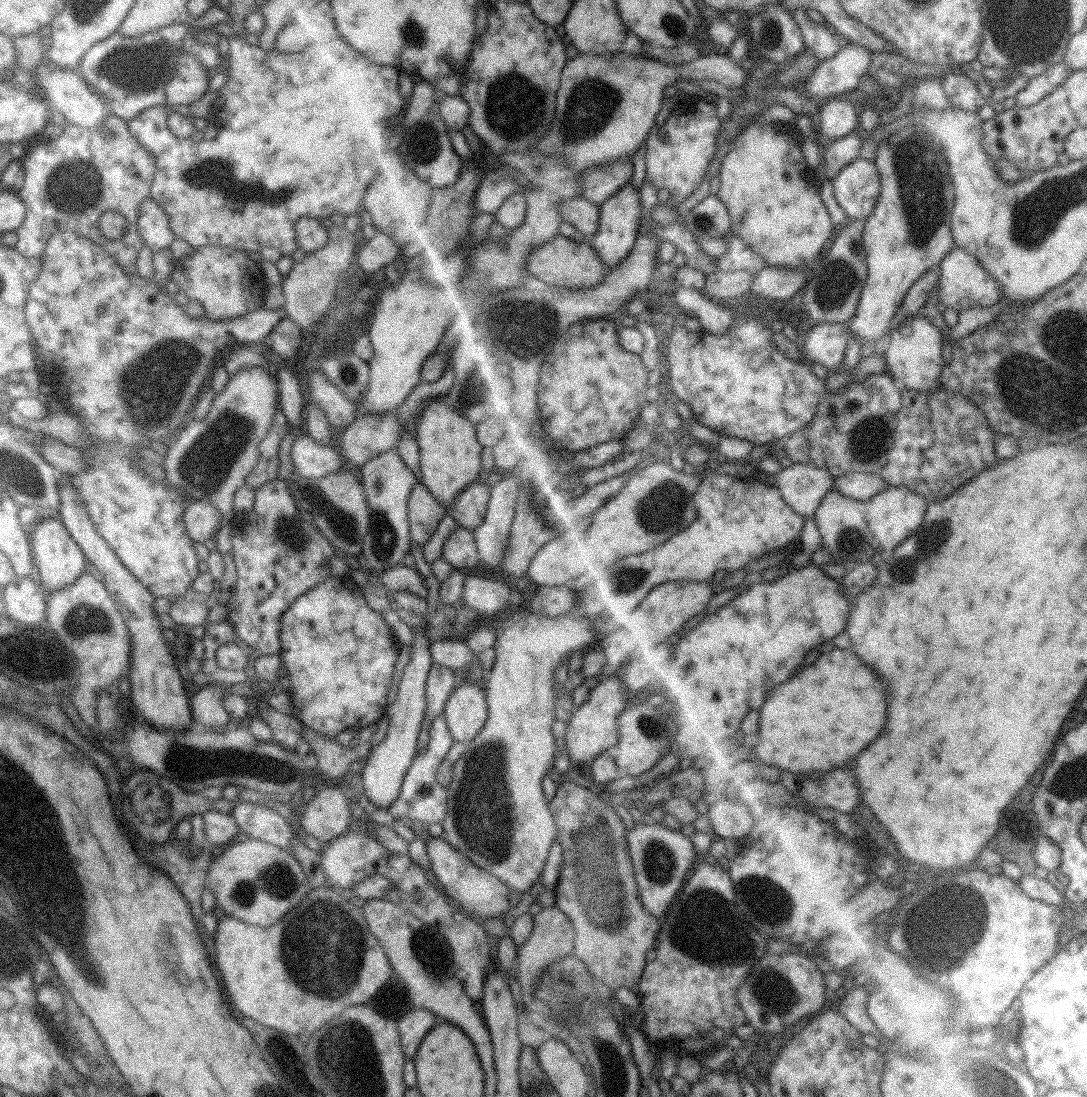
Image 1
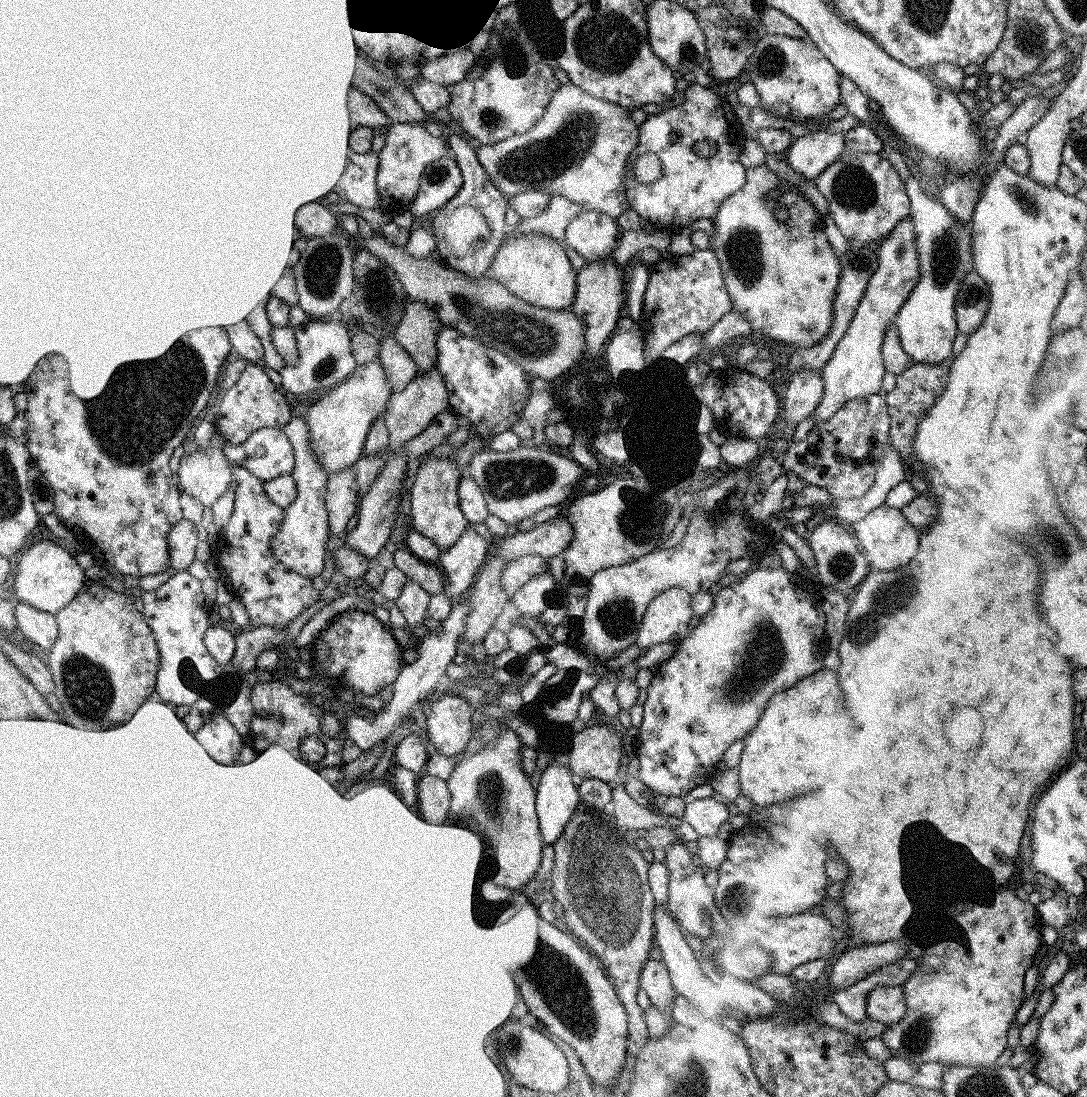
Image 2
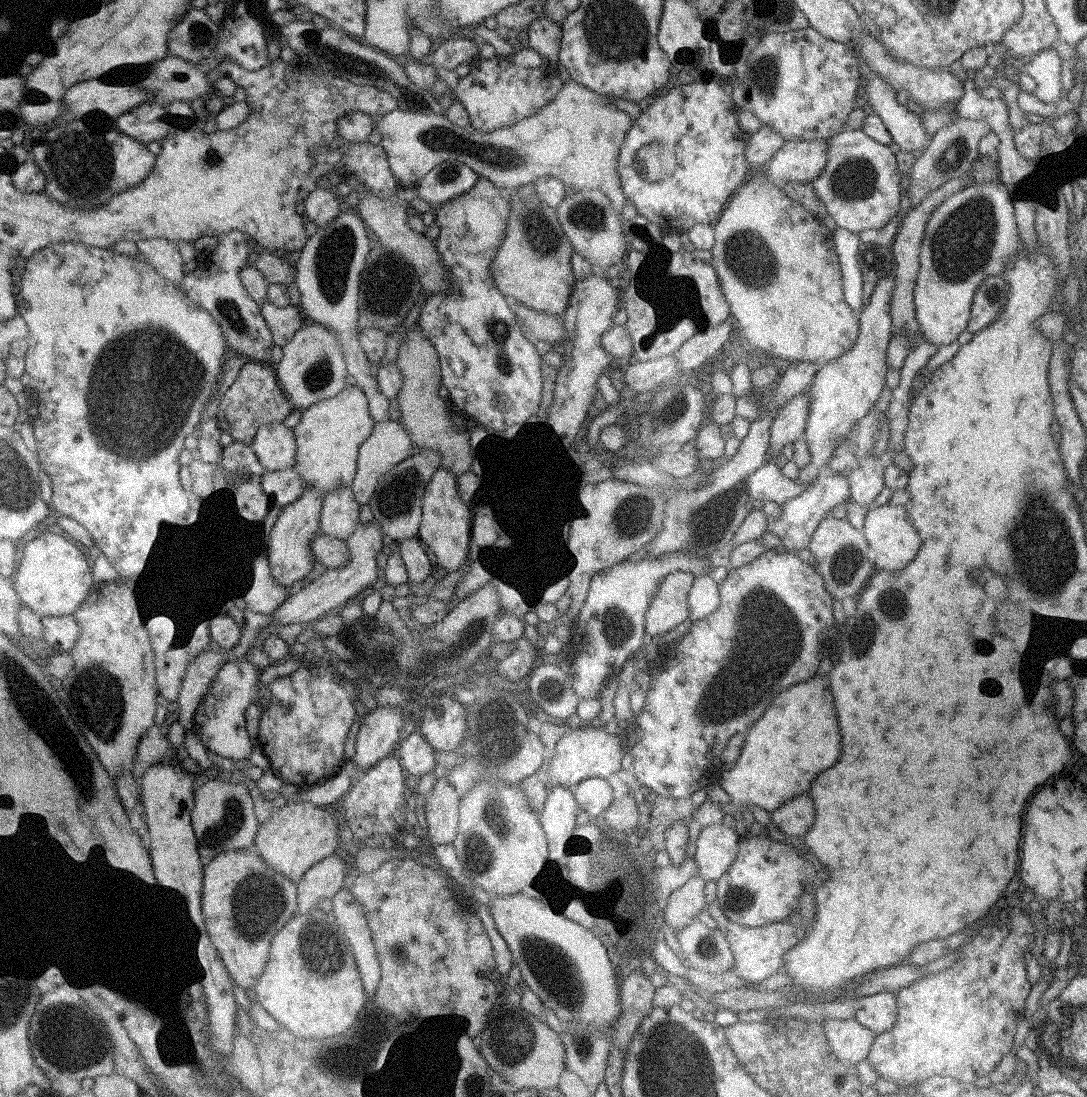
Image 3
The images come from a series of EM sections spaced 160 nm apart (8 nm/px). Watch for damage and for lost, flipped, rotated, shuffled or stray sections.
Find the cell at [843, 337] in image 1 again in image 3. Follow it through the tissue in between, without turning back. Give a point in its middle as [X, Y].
[789, 425]

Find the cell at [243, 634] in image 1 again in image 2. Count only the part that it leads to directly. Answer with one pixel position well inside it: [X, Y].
[273, 596]

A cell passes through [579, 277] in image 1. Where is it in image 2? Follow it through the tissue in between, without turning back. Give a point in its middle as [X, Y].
[532, 266]

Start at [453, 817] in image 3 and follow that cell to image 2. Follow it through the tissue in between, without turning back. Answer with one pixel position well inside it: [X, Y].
[433, 794]

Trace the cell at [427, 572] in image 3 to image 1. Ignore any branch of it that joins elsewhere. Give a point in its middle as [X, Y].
[390, 763]

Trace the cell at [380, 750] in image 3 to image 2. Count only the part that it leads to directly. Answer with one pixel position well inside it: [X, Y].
[415, 681]

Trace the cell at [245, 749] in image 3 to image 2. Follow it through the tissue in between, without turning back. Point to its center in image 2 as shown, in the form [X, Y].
[218, 739]

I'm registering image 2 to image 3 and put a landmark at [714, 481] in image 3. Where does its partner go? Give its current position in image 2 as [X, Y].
[710, 487]

